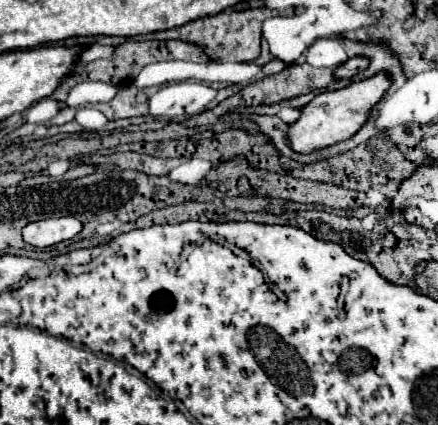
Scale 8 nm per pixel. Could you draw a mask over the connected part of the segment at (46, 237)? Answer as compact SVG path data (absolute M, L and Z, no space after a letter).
M71 216L47 218L41 222L31 222L23 228L23 240L37 248L47 248L63 240L71 240L81 232L81 222Z

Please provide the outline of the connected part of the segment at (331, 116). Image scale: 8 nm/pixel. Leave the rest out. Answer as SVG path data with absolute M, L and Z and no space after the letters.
M375 74L373 78L353 82L347 88L335 90L335 92L321 92L317 94L307 106L301 108L299 118L289 124L287 128L287 140L291 150L299 154L311 154L315 150L323 150L327 146L333 146L337 142L343 142L351 138L367 120L369 110L381 100L385 90L389 88L389 78L385 74Z

